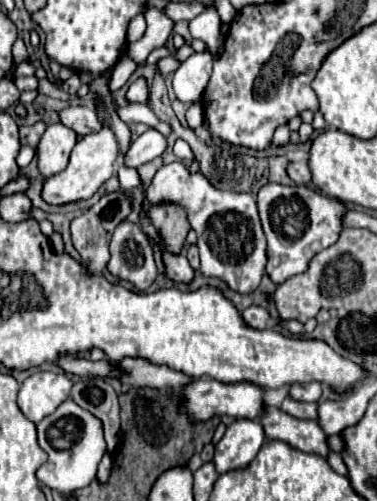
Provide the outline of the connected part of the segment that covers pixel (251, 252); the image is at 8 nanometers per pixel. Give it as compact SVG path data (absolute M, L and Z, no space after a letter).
M169 163L153 177L147 189L147 199L153 205L167 199L185 207L187 219L197 231L201 273L205 277L219 277L239 293L251 293L259 287L267 263L267 245L253 195L215 189L205 175L189 173L189 167L183 163Z

